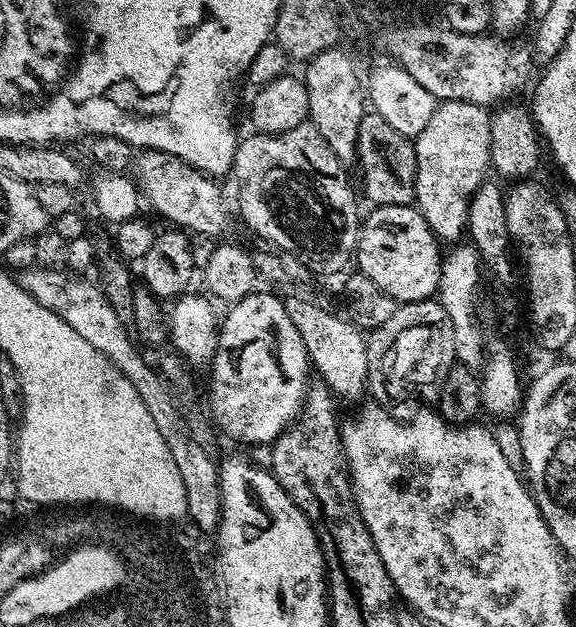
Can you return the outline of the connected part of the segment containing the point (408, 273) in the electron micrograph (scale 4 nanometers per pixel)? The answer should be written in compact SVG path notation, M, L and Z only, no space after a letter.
M378 204L370 207L369 217L362 219L357 234L355 264L361 267L361 276L372 282L378 290L401 304L428 301L438 295L443 252L437 249L439 241L431 226L413 204Z

